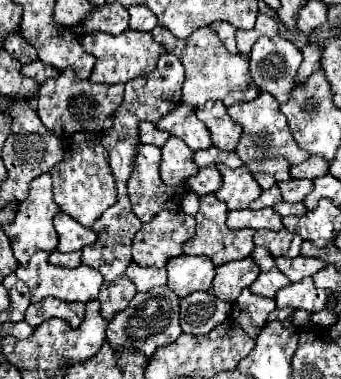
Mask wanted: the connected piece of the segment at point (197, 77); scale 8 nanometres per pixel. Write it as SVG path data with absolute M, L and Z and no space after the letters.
M157 24L151 36L155 36L155 40L163 44L167 52L175 54L185 66L185 82L183 82L183 94L181 94L183 104L199 108L207 100L219 100L229 108L231 104L237 104L237 102L251 102L259 94L249 74L249 60L241 54L229 54L209 26L203 26L195 30L187 40L181 40L173 36L167 28Z

